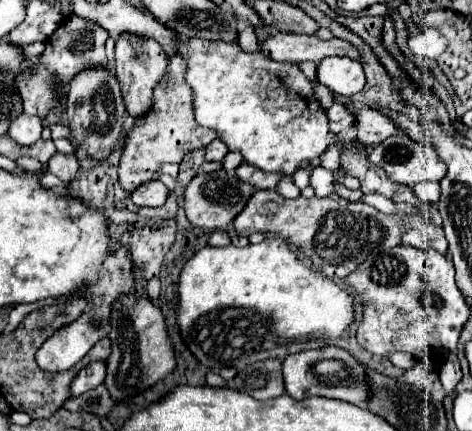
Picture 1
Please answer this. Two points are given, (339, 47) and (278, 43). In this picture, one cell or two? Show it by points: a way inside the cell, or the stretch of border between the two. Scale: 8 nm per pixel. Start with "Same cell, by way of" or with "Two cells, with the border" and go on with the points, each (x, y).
Same cell, by way of (307, 54)

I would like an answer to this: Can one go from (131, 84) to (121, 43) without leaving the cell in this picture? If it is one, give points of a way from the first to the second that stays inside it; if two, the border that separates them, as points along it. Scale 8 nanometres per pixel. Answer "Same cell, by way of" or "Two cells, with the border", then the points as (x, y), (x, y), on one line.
Same cell, by way of (121, 73)

